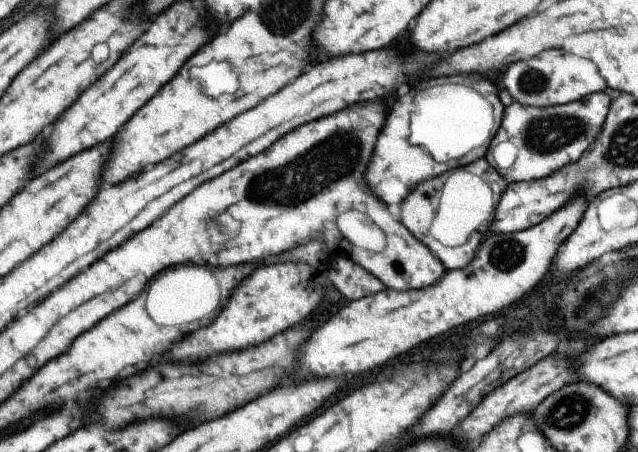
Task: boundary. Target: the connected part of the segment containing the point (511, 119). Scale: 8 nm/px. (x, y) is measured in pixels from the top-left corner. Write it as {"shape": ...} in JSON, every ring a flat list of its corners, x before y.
{"shape":[[590,93,583,99,572,101,566,104,557,104,547,107,531,107,519,105,512,101,508,106,504,106,500,125,496,130,489,150,484,154,484,158,489,165,506,181,506,183,533,181,546,177,557,169,561,169,567,163,573,163,595,141,603,125,605,116,610,106,607,94]]}

